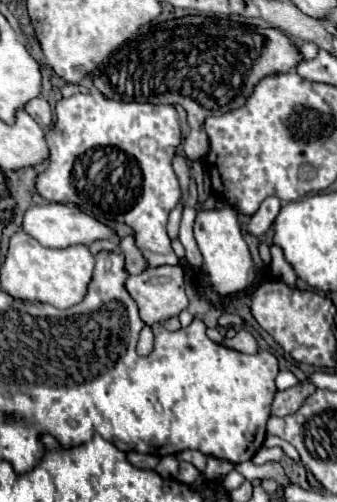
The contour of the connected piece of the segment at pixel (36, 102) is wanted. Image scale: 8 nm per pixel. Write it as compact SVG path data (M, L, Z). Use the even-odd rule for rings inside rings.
M38 96L38 98L32 98L24 104L24 110L42 126L42 128L48 128L52 124L52 110L50 110L50 104L44 100L44 96Z

